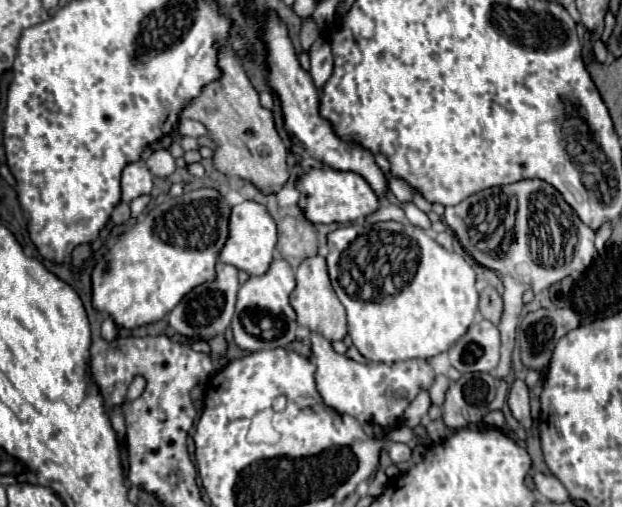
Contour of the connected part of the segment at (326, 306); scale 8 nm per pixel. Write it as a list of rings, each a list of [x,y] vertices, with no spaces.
[[[315,255],[311,259],[305,259],[297,269],[297,287],[291,293],[291,307],[297,313],[297,323],[303,327],[309,327],[311,331],[319,331],[329,341],[343,341],[347,335],[347,317],[345,307],[337,299],[329,273],[327,273],[327,261],[321,255]]]

